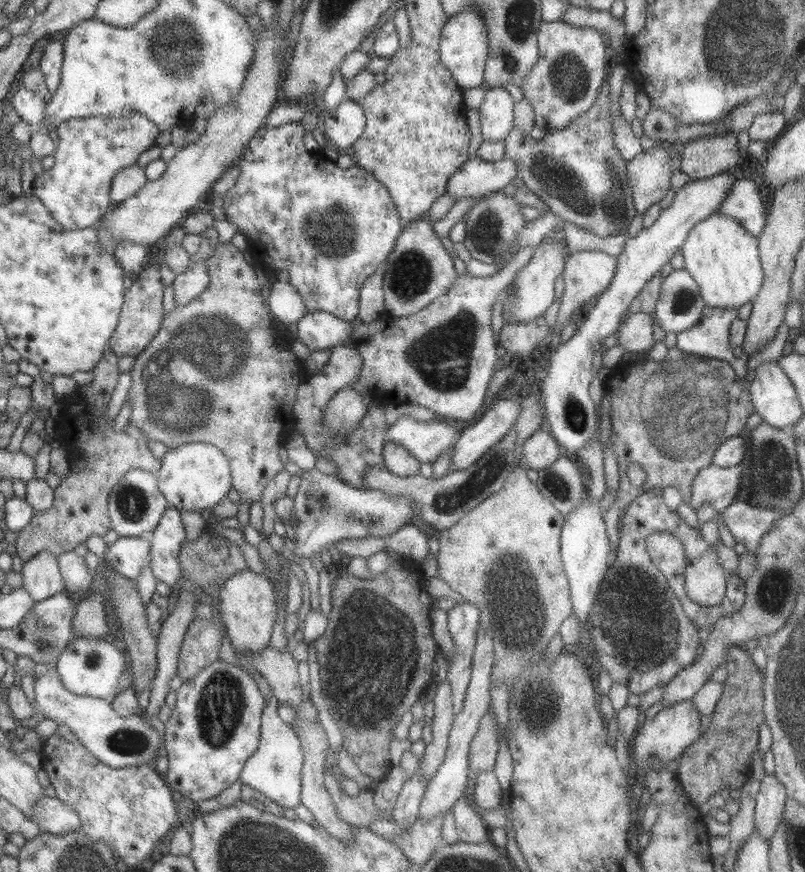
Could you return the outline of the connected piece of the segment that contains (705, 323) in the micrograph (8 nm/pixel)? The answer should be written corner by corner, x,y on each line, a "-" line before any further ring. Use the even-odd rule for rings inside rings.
705,305
701,319
692,328
677,334
676,347
687,353
729,362
732,366
736,366
735,369
742,368
745,364
744,359
739,361
732,353
733,346
730,340
730,327
736,319
738,319
738,309
714,308

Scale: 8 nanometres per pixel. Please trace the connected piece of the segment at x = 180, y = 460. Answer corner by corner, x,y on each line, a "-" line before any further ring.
191,442
170,450
170,454
163,459
158,478
160,489
167,496
171,507
201,513
227,503
228,494
235,486
232,474
231,460
219,446
207,442

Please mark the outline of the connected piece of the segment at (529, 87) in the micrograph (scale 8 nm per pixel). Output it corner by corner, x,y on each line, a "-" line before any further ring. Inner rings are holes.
543,21
538,29
537,44
536,64
520,88
534,110
535,126
548,134
588,113
609,76
610,49
603,35
594,28
570,27
561,21

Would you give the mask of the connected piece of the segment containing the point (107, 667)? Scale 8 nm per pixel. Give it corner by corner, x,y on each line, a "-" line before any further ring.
102,638
74,639
54,666
59,670
64,686
74,694
112,701
120,694
122,675
130,670
129,657
124,647
116,641

